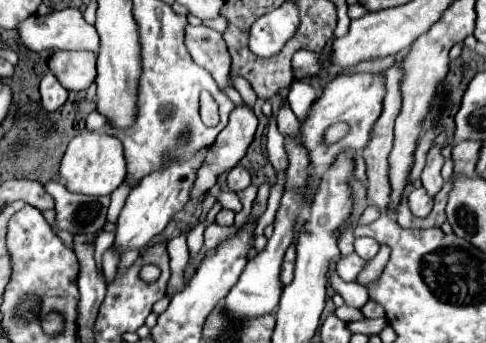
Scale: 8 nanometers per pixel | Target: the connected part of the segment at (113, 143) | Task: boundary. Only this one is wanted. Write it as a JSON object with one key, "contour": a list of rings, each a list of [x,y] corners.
{"contour":[[[84,129],[68,145],[60,163],[60,177],[66,181],[66,187],[72,193],[110,195],[116,187],[122,185],[126,177],[126,159],[122,153],[122,143],[116,137],[108,137],[102,131]]]}

